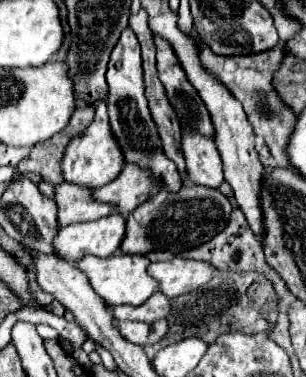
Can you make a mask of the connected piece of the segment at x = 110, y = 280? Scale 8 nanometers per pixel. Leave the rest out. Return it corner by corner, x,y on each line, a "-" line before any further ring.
117,252
115,256
109,256
109,258
85,256
85,258
81,258
81,260
77,262
77,268
79,268
81,272
85,272
85,276
89,278
91,286
95,288
95,292
97,292
109,306
117,306
117,304
139,306
139,304
143,304
143,302
159,288
159,284
155,284
155,280
151,280
151,276
147,276
147,264
151,264
147,256

